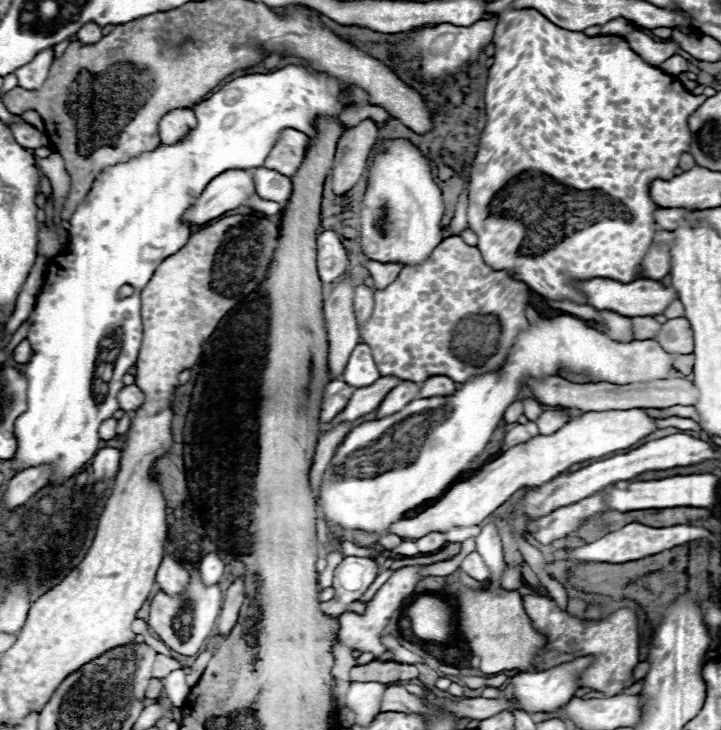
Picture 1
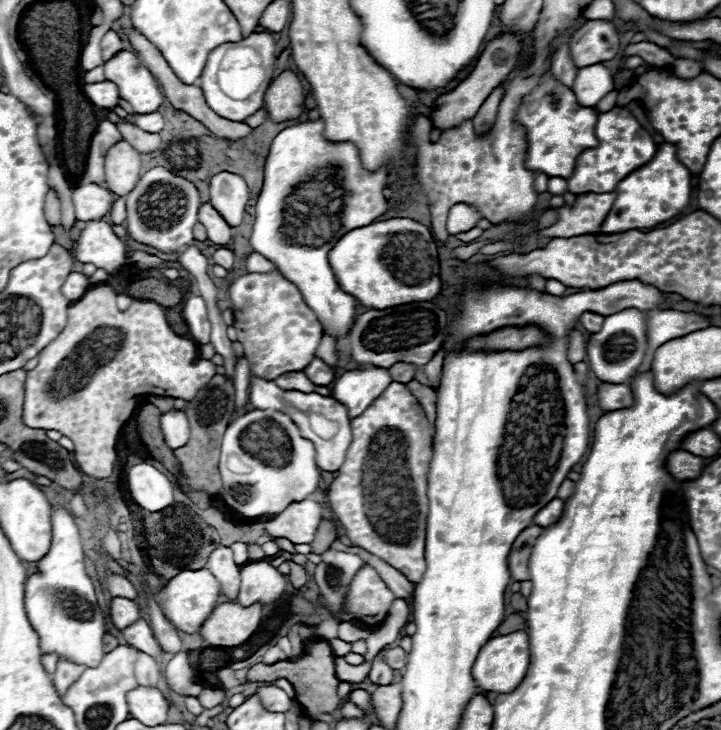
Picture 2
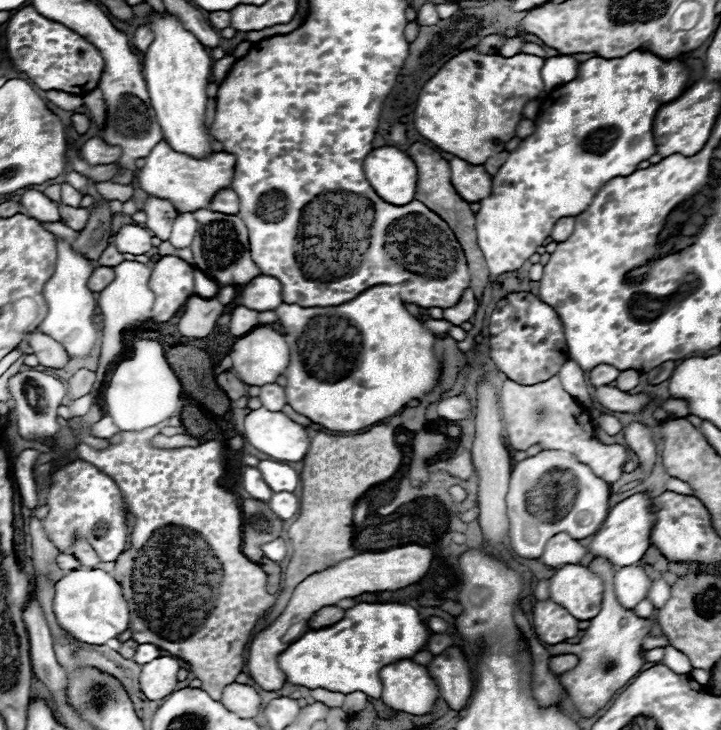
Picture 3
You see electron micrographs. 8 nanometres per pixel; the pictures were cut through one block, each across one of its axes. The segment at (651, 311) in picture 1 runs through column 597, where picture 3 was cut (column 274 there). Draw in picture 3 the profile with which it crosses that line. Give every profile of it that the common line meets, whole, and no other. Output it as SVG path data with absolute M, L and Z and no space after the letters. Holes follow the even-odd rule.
M256 276L250 284L242 286L242 306L264 312L282 304L282 284L272 276Z

